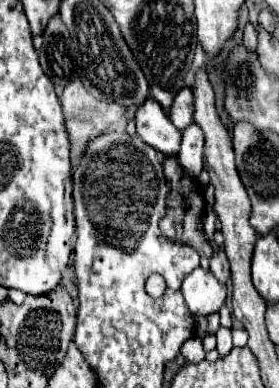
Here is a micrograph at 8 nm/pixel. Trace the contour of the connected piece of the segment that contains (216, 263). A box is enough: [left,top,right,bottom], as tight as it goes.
[210,251,230,285]

